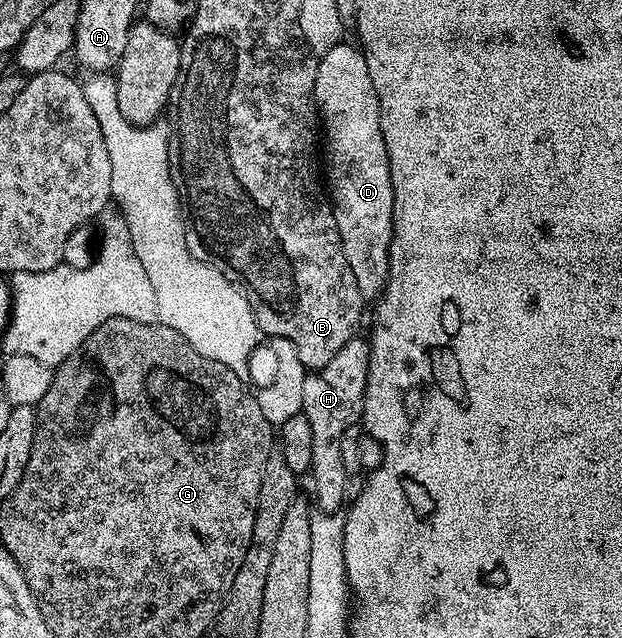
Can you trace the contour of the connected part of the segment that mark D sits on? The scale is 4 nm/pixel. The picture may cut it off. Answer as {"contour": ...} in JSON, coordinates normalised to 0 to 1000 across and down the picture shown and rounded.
{"contour":[[[548,67],[511,91],[506,168],[516,191],[518,219],[519,215],[526,219],[523,290],[539,331],[548,387],[555,393],[555,408],[568,423],[568,437],[574,437],[585,473],[596,475],[616,461],[625,431],[625,393],[632,375],[632,281],[625,268],[625,243],[619,237],[619,212],[613,212],[606,143],[600,136],[600,124],[593,124],[593,103],[587,99],[584,78],[569,69],[558,69]]]}

